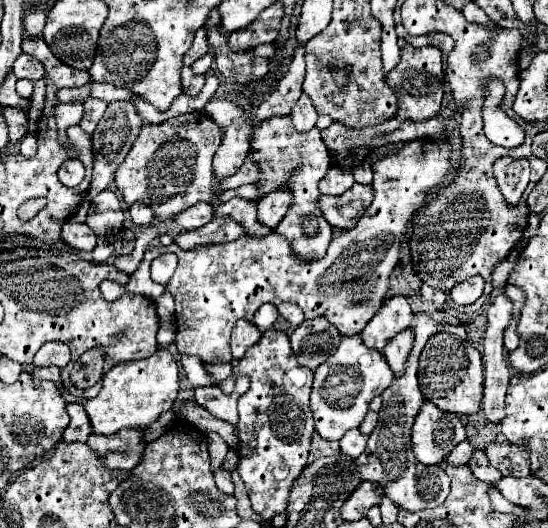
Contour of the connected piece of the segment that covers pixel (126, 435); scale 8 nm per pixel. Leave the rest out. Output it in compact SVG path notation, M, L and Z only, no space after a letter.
M121 429L113 437L91 435L87 445L101 457L105 469L131 471L143 453L143 431L141 429Z

